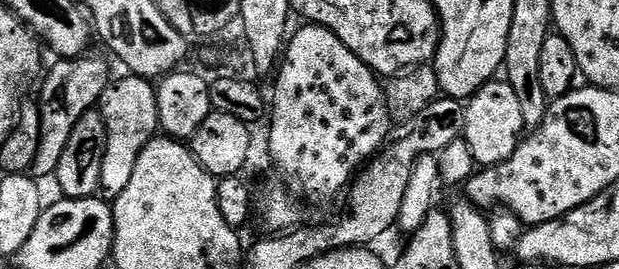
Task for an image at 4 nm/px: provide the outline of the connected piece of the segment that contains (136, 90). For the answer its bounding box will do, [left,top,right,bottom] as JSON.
[97,77,160,201]

